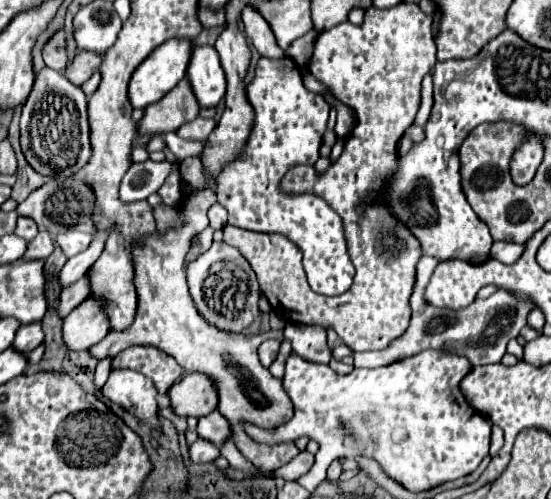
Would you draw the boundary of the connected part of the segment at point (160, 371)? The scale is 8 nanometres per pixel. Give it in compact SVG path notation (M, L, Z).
M131 346L124 352L120 352L114 358L112 368L120 368L120 366L132 368L132 370L148 376L156 384L160 394L168 392L170 386L182 376L182 368L178 366L178 362L174 358L170 358L162 350L156 350L150 346Z

